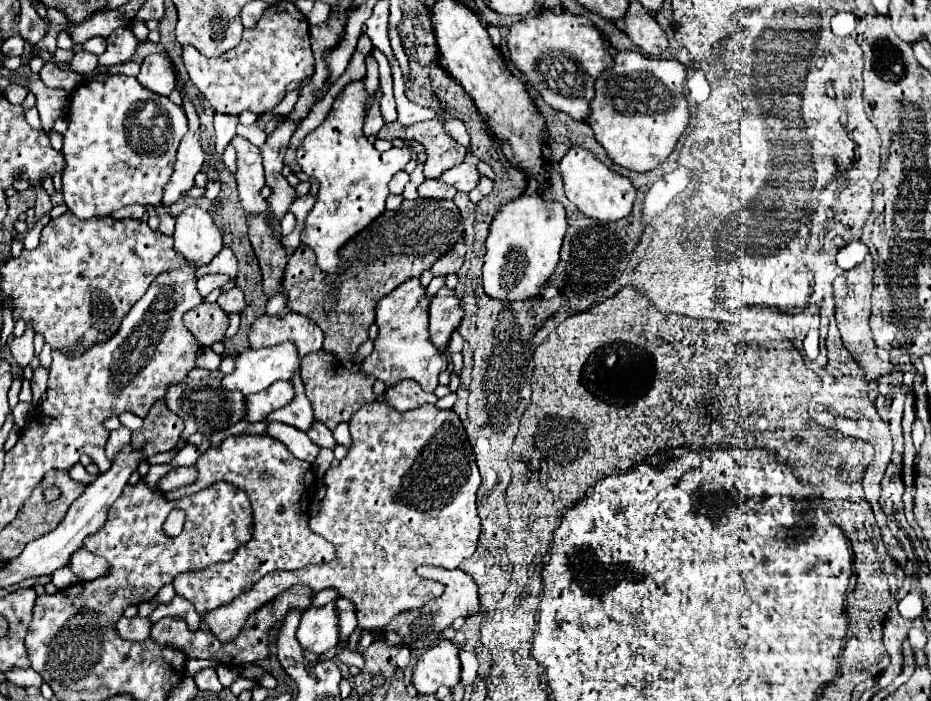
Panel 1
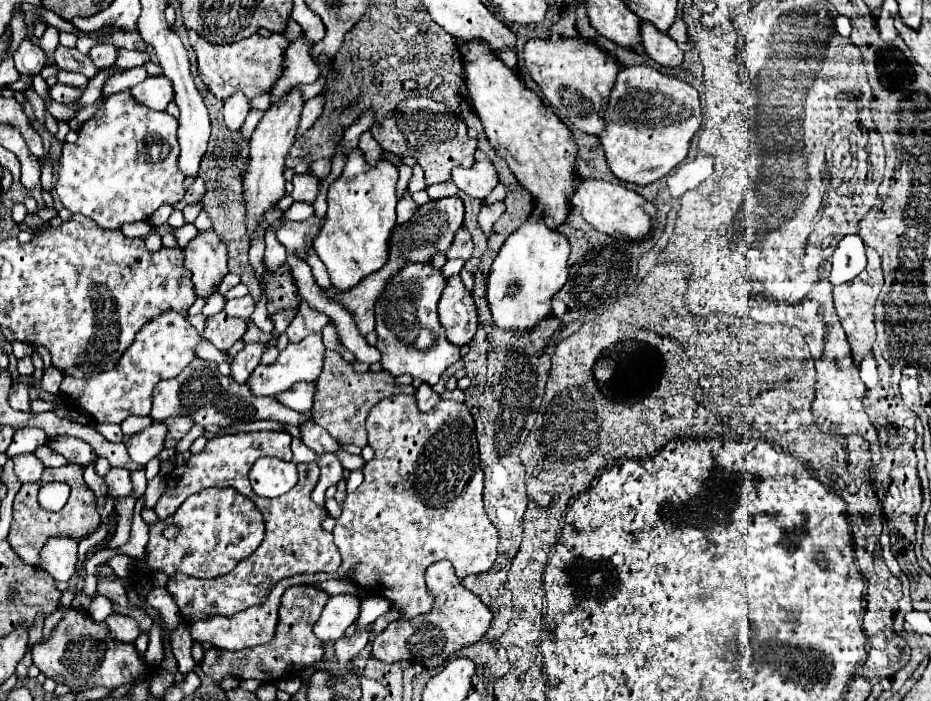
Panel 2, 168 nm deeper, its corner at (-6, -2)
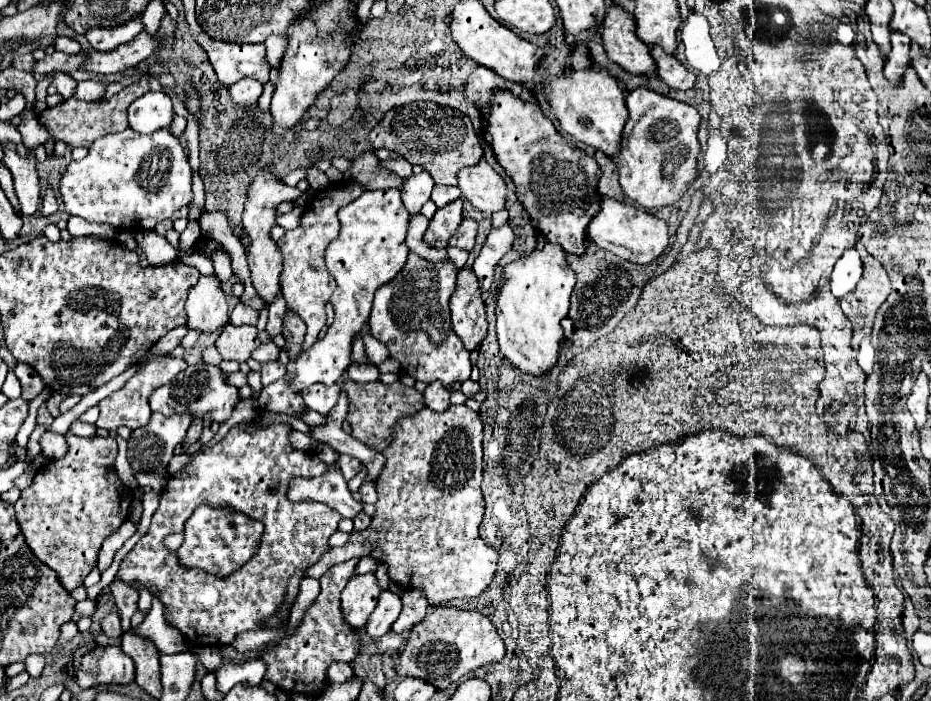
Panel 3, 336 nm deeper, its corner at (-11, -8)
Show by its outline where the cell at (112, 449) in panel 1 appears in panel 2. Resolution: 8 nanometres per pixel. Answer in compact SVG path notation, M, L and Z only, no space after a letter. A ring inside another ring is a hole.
M97 424L97 432L101 432L109 442L123 442L123 430L119 424Z

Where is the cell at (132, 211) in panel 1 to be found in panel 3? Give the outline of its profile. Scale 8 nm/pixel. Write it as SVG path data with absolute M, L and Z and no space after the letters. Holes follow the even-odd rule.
M140 230L136 232L136 242L144 250L146 260L150 266L164 266L178 258L178 250L168 244L168 240L154 230Z

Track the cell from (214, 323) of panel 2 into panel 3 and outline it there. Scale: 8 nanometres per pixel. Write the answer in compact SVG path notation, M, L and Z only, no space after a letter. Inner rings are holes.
M226 326L218 340L216 348L224 360L246 362L250 354L260 346L256 326Z

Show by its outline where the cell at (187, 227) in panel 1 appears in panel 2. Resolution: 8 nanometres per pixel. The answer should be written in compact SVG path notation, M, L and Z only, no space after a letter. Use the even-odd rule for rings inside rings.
M215 230L199 232L185 248L185 268L193 274L197 296L211 296L227 270L227 246Z

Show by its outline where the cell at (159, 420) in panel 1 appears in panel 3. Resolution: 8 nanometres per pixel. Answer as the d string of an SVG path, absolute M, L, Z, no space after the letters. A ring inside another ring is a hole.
M196 418L196 420L192 422L192 426L188 428L188 434L186 434L186 438L184 438L184 444L190 446L190 444L198 442L200 434L202 434L202 422L200 422L200 418Z

